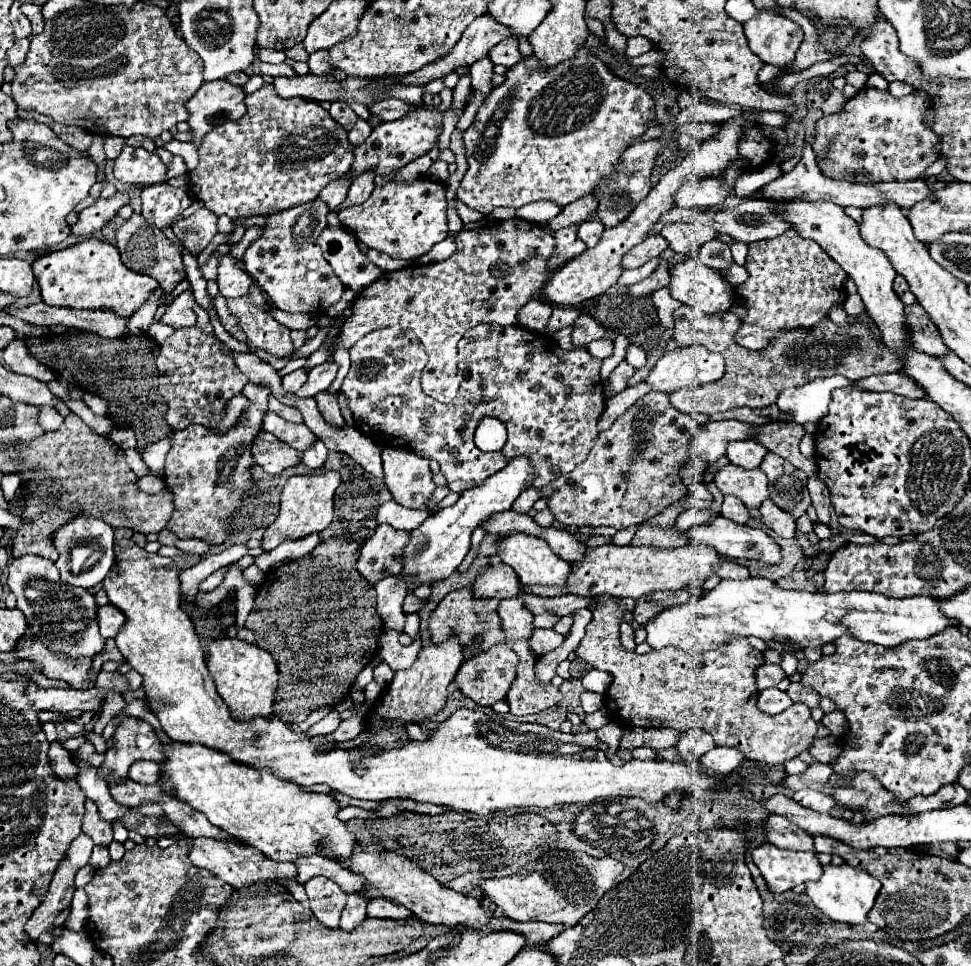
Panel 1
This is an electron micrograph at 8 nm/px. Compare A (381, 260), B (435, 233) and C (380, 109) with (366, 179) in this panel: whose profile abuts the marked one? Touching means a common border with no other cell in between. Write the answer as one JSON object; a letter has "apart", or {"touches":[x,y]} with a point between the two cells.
{"A":"apart","B":{"touches":[358,203]},"C":"apart"}

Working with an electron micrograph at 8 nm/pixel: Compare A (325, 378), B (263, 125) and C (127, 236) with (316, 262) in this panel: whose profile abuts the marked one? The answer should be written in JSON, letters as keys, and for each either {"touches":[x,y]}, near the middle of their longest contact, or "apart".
{"A":"apart","B":{"touches":[293,207]},"C":"apart"}

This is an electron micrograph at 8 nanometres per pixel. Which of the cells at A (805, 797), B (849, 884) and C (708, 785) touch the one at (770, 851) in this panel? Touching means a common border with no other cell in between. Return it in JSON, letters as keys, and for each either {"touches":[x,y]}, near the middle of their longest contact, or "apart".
{"A":"apart","B":{"touches":[816,879]},"C":"apart"}

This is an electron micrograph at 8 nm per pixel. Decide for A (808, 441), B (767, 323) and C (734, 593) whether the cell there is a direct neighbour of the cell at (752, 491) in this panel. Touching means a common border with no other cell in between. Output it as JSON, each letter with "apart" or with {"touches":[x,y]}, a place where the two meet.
{"A":"apart","B":"apart","C":"apart"}

